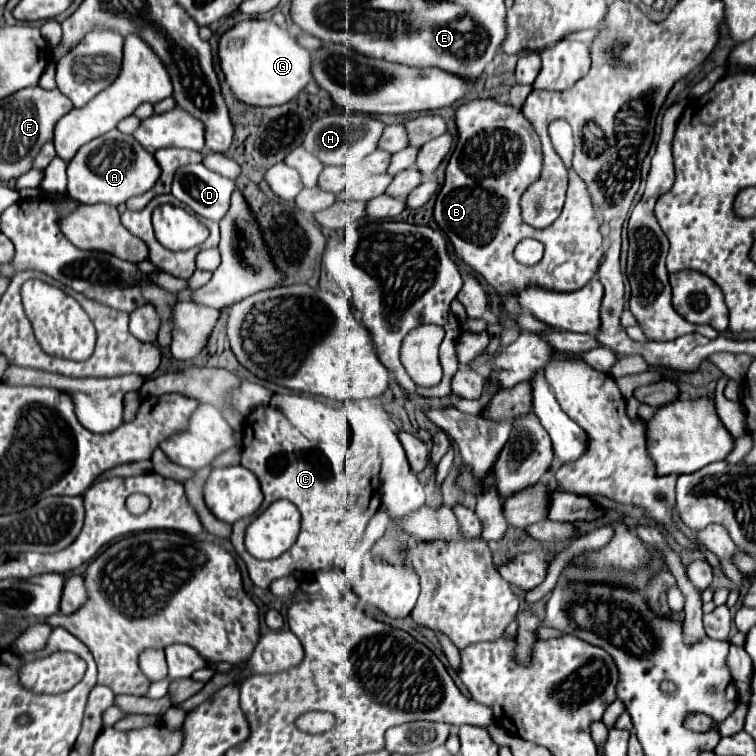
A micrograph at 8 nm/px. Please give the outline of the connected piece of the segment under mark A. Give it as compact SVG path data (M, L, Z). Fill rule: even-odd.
M112 130L96 140L84 144L68 162L68 194L82 204L110 204L120 206L132 196L148 192L160 178L160 166L150 152L146 152L134 136Z

